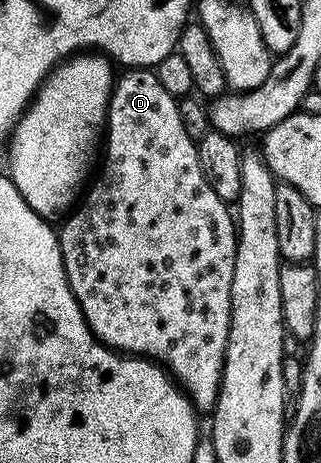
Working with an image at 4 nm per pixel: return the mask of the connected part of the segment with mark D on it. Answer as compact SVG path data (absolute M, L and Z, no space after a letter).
M131 67L126 70L127 73L118 78L115 82L115 87L111 91L111 102L107 104L107 124L105 126L105 149L107 145L107 154L103 157L103 170L99 173L99 178L95 182L90 182L89 188L86 190L85 196L78 202L77 208L66 218L67 222L63 225L63 230L58 230L57 236L59 239L59 250L63 256L63 266L65 267L65 275L67 276L67 282L69 287L73 291L73 295L77 299L77 303L81 307L83 312L83 318L87 321L87 325L91 329L91 332L113 350L128 355L134 355L137 357L145 357L148 359L154 359L162 363L169 370L172 378L185 390L188 397L191 398L192 405L200 414L207 415L212 412L219 398L219 388L221 387L221 379L223 378L223 364L225 363L225 355L223 354L227 350L227 340L229 339L229 319L231 318L231 292L233 291L233 259L235 258L235 238L237 236L237 221L233 216L232 210L229 208L228 202L222 201L217 195L217 191L213 191L213 187L209 187L209 183L205 179L205 175L201 171L201 163L199 162L199 150L196 142L189 139L189 135L185 135L185 127L181 127L181 115L179 114L179 103L177 98L173 95L169 95L169 91L165 91L165 87L161 87L161 79L157 79L157 75L154 71L147 67Z

